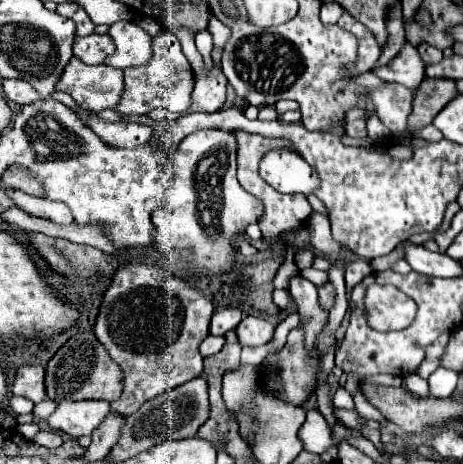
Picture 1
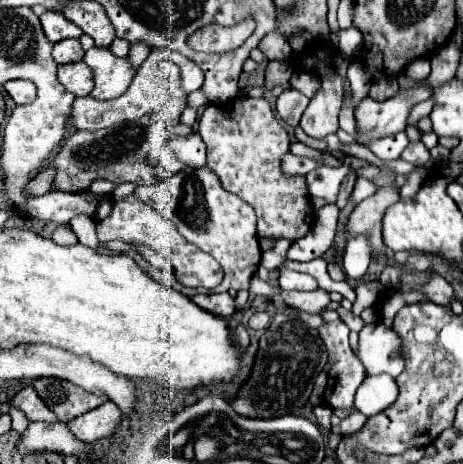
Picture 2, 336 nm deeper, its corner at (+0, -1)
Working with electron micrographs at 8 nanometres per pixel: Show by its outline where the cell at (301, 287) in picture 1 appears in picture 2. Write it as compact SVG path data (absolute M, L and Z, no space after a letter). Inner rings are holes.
M264 97L230 99L226 103L206 107L198 123L198 133L206 143L208 167L220 177L222 187L230 193L236 193L240 199L254 207L258 215L258 237L296 241L306 235L306 231L310 231L314 223L314 207L310 207L310 193L306 191L302 175L286 175L282 171L282 157L290 151L290 137L286 129L276 121L270 103Z

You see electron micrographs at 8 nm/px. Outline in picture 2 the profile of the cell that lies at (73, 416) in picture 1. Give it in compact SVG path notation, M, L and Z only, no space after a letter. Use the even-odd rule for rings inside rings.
M106 401L104 405L68 421L68 429L76 439L84 443L92 443L96 439L112 435L118 427L120 417L122 417L122 411L118 411L116 403Z

